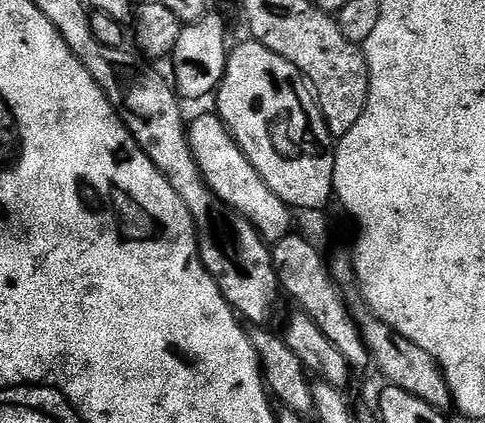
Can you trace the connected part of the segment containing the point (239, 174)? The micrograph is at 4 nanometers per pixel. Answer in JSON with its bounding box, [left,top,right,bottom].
[188,113,295,243]

